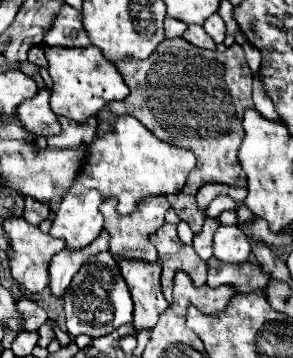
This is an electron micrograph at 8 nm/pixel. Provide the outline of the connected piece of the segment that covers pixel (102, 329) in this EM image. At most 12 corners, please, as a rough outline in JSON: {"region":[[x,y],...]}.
{"region":[[110,252],[92,256],[64,296],[72,336],[132,322],[130,290]]}

